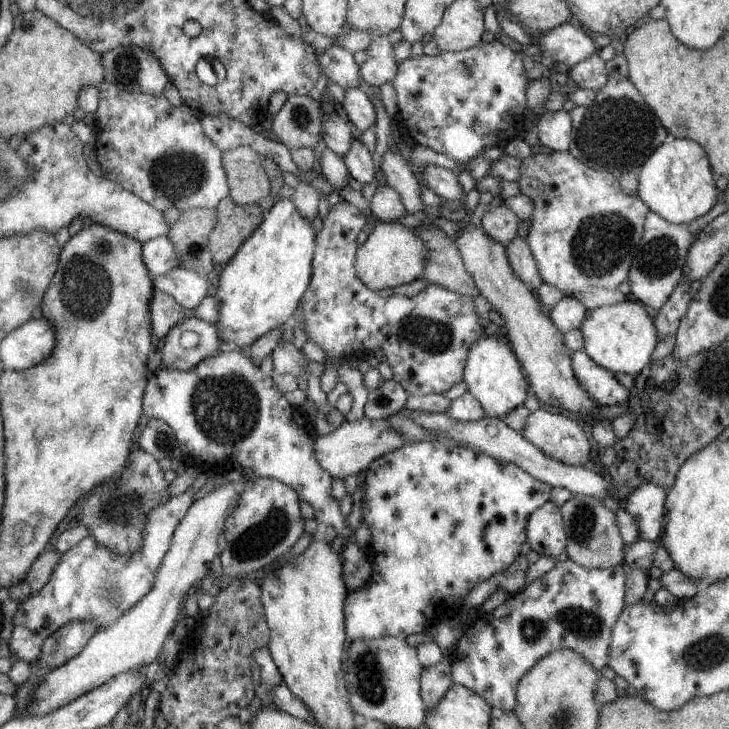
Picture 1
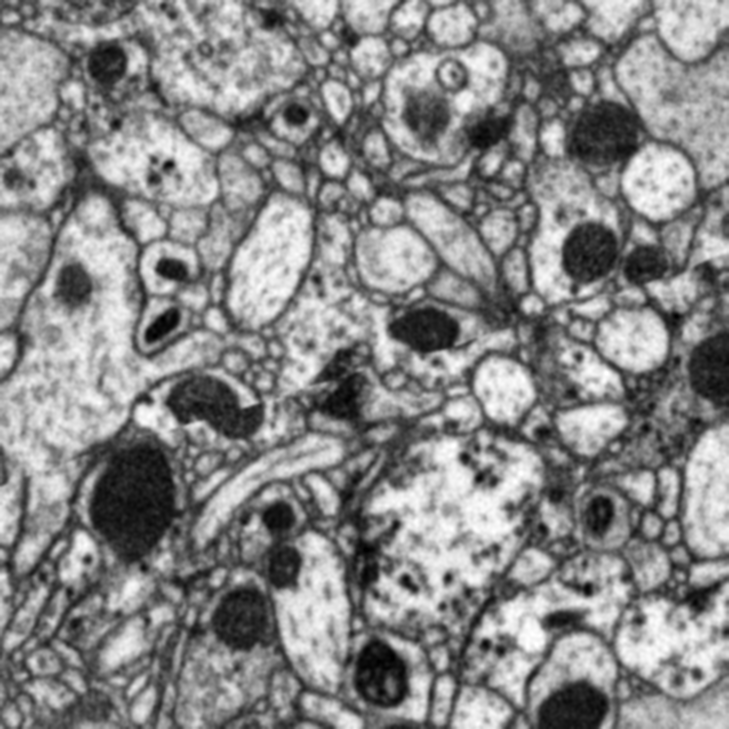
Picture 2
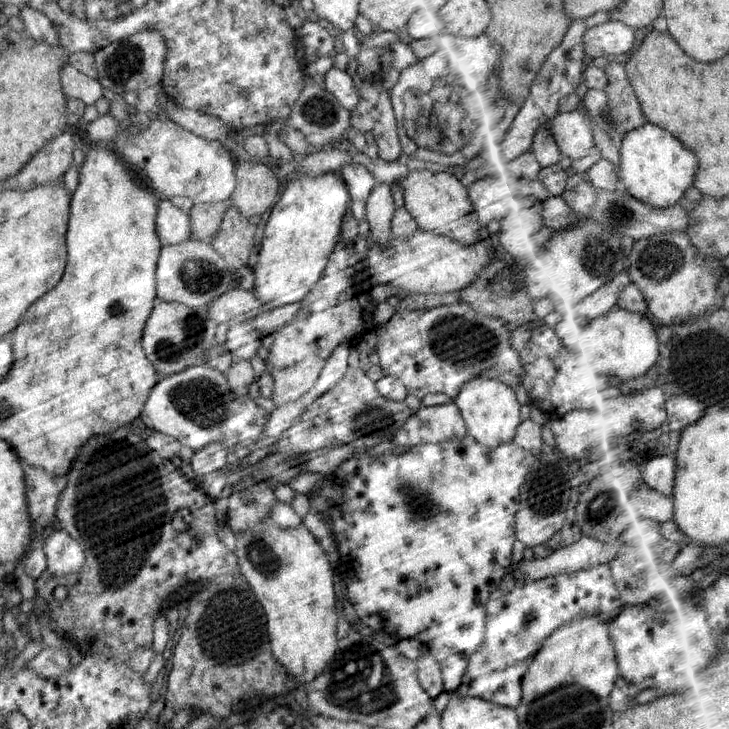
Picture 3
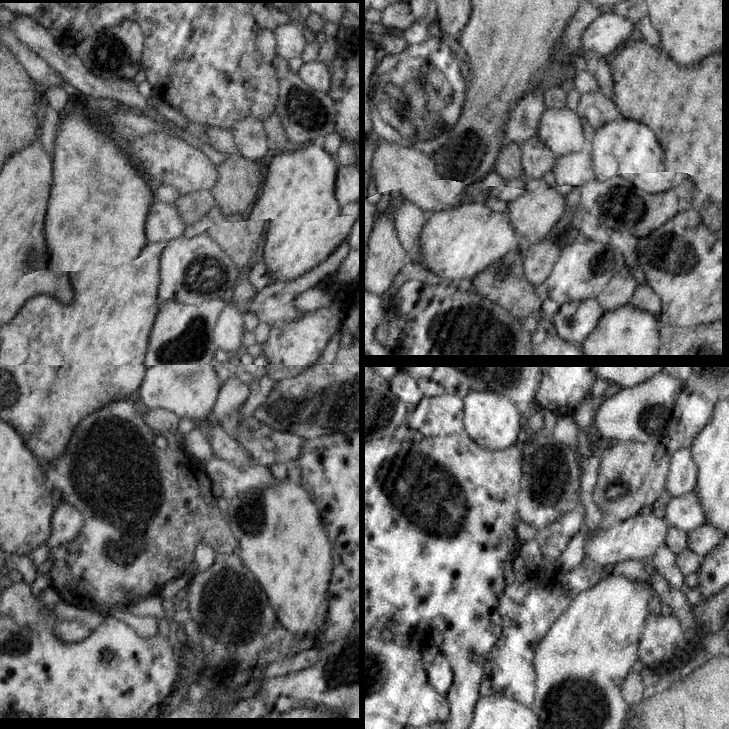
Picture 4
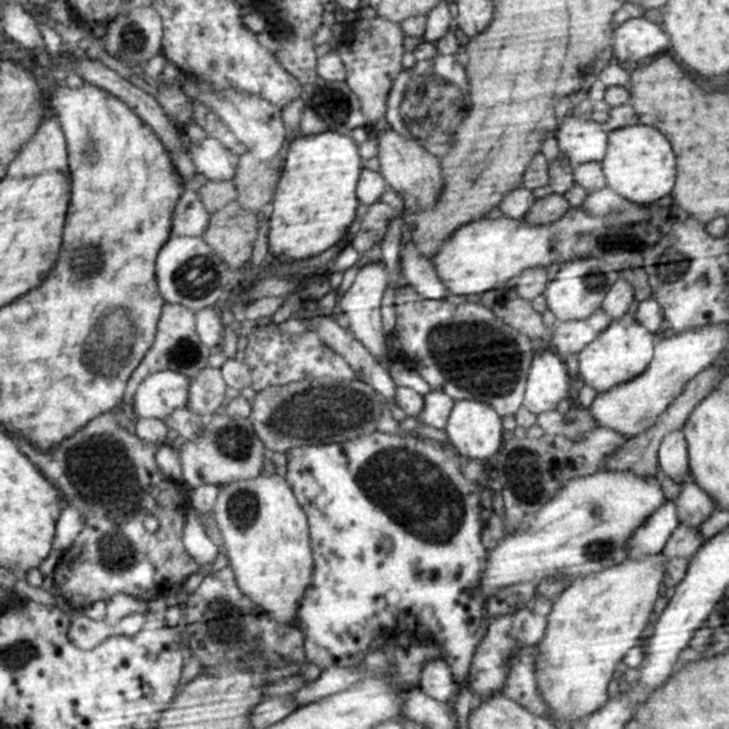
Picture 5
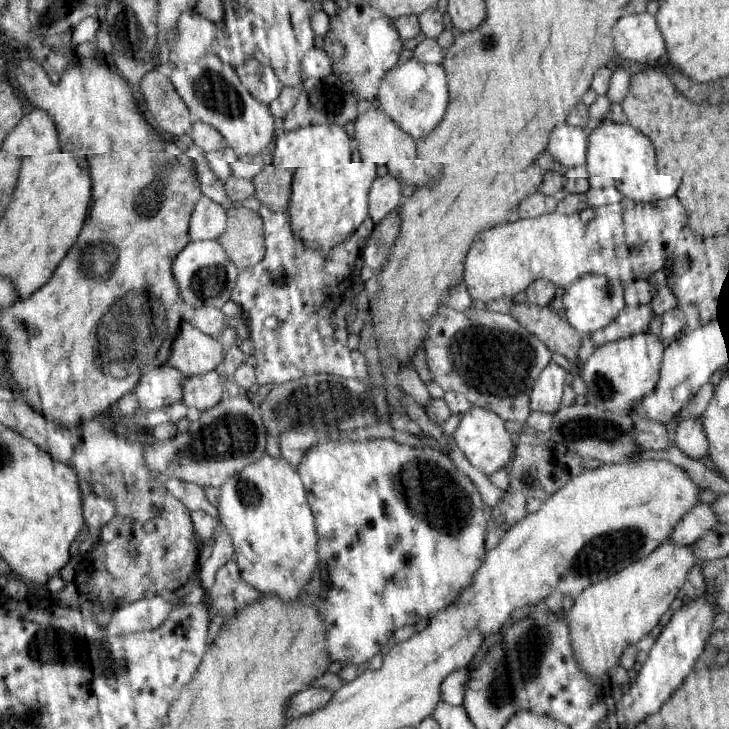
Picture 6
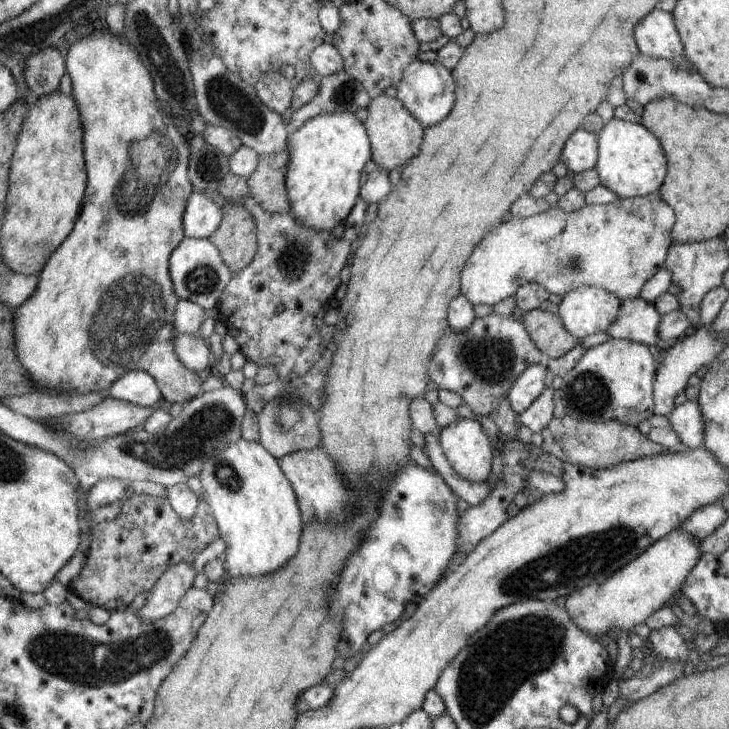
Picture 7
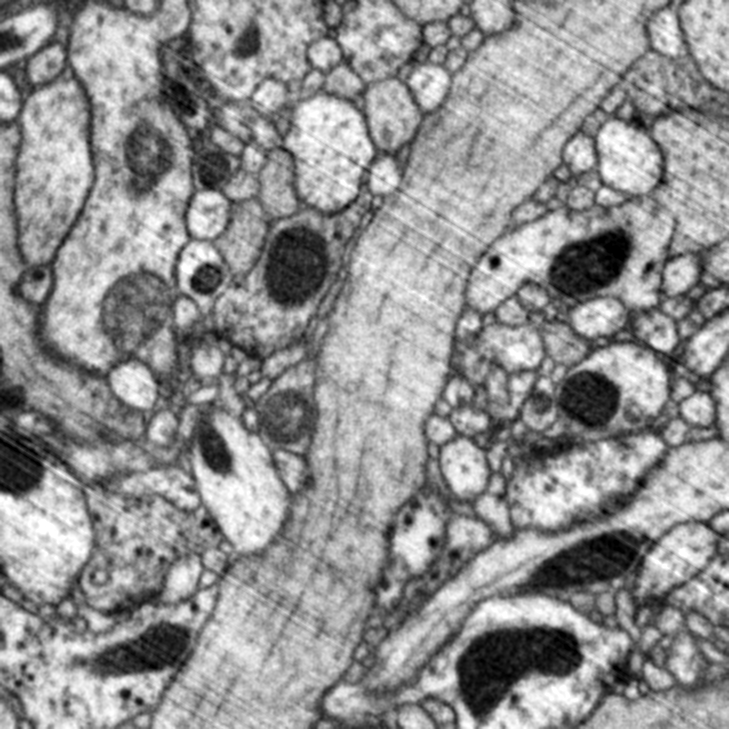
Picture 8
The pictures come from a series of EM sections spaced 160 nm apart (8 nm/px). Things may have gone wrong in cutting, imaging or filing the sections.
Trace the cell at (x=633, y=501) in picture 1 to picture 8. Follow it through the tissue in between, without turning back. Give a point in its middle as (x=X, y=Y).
(x=698, y=409)

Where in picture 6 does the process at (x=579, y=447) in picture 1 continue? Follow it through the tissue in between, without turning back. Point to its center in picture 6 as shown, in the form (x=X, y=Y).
(x=688, y=362)

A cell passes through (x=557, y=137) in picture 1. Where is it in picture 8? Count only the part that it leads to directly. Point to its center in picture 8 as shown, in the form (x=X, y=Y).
(x=580, y=157)

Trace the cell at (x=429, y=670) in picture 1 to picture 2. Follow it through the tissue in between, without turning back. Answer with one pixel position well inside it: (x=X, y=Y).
(x=444, y=686)

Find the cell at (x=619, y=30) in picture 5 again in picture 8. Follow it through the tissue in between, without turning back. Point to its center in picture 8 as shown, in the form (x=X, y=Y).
(x=667, y=39)

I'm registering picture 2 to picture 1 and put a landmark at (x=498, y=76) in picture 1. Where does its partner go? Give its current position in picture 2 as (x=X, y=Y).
(x=487, y=80)

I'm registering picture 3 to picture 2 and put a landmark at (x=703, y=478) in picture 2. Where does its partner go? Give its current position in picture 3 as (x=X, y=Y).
(x=690, y=477)

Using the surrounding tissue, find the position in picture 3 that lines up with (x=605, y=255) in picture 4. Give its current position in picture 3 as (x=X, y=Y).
(x=599, y=261)

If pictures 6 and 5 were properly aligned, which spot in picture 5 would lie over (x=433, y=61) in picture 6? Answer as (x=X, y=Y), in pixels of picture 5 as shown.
(x=445, y=62)

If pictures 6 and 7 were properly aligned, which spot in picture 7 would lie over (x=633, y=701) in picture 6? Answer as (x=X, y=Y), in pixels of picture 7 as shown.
(x=621, y=700)

